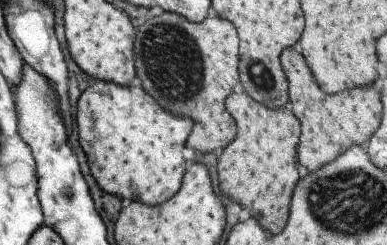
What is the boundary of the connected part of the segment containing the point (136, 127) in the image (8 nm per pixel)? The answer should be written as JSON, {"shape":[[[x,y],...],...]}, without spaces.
{"shape":[[[92,80],[85,90],[82,90],[81,95],[78,97],[76,104],[75,122],[77,122],[78,138],[77,142],[83,150],[86,156],[86,162],[88,164],[90,175],[97,183],[97,186],[107,194],[119,197],[120,199],[129,202],[129,200],[135,202],[141,202],[141,204],[149,204],[149,206],[157,206],[157,204],[163,204],[166,200],[169,200],[179,190],[179,184],[181,184],[181,176],[185,171],[185,162],[183,158],[185,150],[181,154],[181,148],[185,148],[187,137],[191,132],[192,120],[187,118],[177,118],[177,116],[171,116],[167,112],[163,112],[151,96],[147,96],[139,86],[137,88],[129,85],[129,88],[121,88],[121,86],[113,86],[113,84],[105,84],[103,81]]]}

